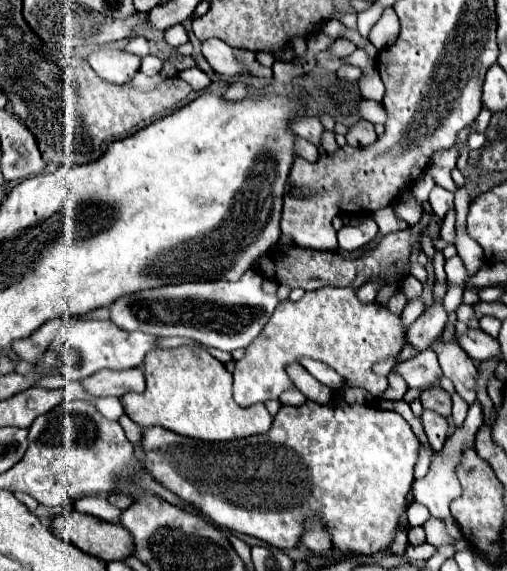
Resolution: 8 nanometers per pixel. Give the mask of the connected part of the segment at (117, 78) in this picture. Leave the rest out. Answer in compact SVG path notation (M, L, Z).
M98 49L92 51L86 61L90 67L96 71L96 75L108 83L124 85L130 83L132 77L138 73L140 67L140 57L118 51L118 49Z

